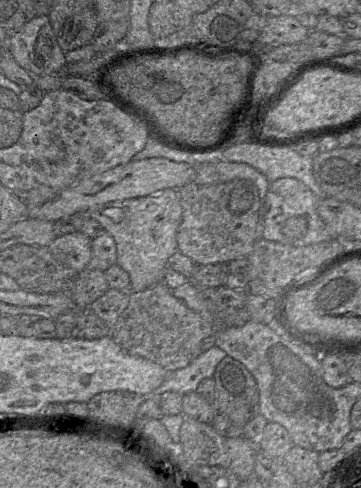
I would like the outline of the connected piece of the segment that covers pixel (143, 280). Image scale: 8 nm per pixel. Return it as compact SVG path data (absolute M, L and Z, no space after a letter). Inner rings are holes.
M164 189L151 195L108 202L88 211L116 243L116 264L129 273L130 292L138 292L162 282L168 259L176 251L177 231L182 220L178 189Z

